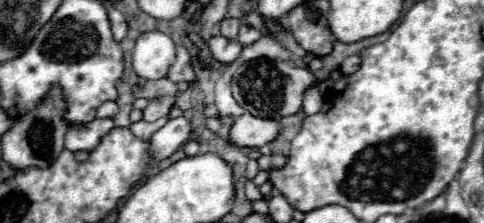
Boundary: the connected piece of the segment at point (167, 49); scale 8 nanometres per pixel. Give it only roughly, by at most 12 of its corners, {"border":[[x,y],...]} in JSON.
{"border":[[164,32],[136,40],[132,64],[138,76],[164,78],[176,46]]}

